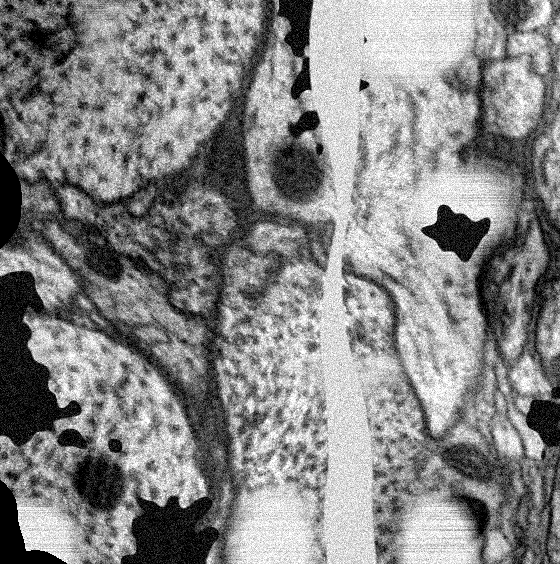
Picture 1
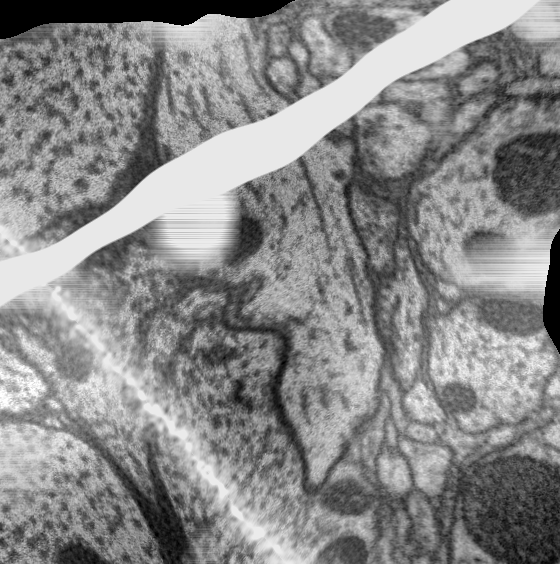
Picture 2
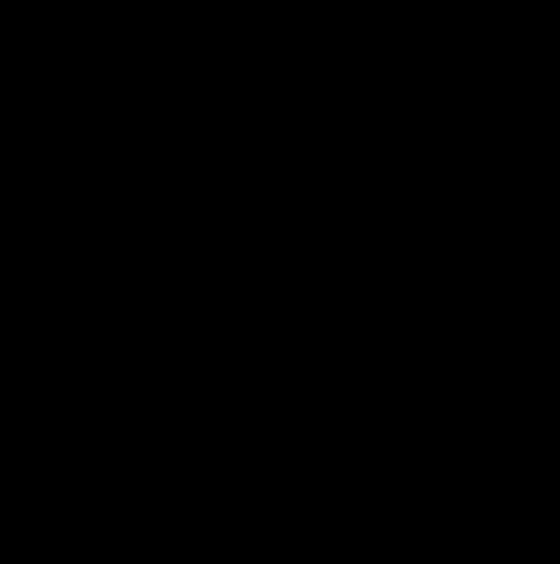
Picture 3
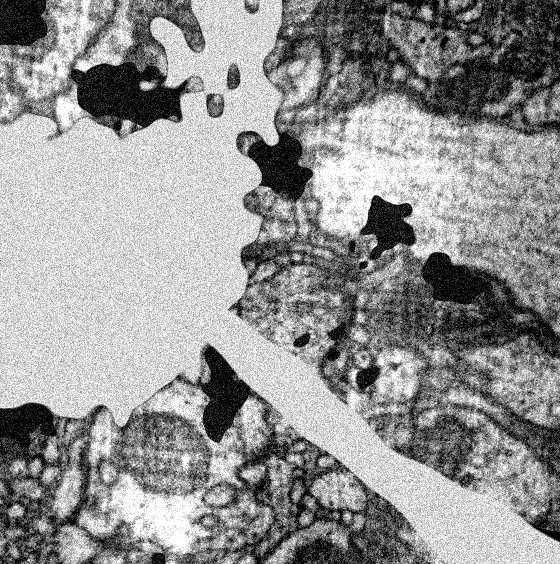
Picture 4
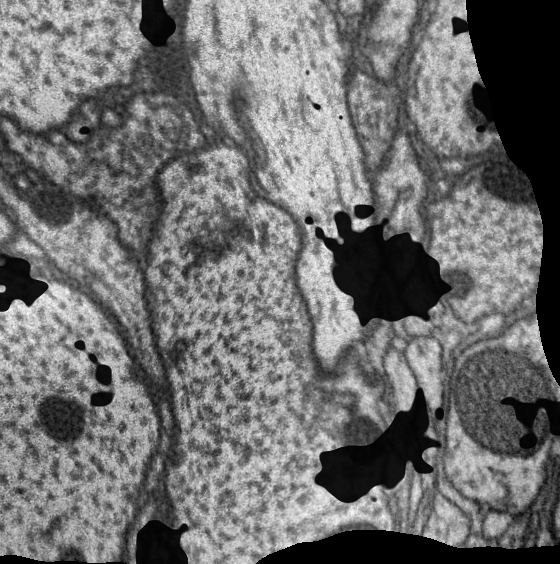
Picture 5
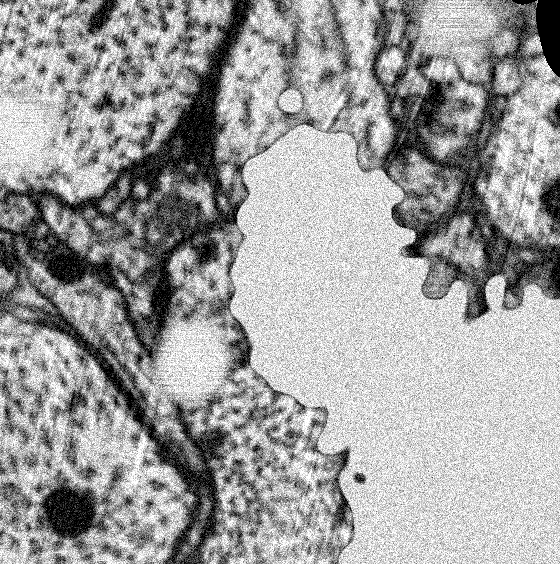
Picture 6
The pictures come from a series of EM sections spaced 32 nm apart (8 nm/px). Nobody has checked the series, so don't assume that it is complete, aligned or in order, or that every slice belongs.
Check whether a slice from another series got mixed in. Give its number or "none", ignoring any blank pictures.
4

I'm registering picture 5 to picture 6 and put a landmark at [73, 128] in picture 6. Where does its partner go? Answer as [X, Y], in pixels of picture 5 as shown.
[15, 49]

